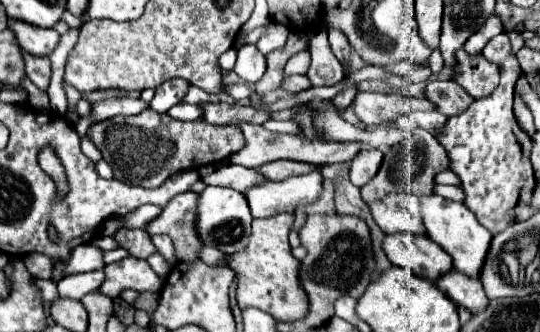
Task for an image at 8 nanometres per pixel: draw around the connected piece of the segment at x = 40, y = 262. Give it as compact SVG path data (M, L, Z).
M28 253L24 257L24 265L36 279L50 279L50 271L52 271L50 257L46 257L42 253Z

